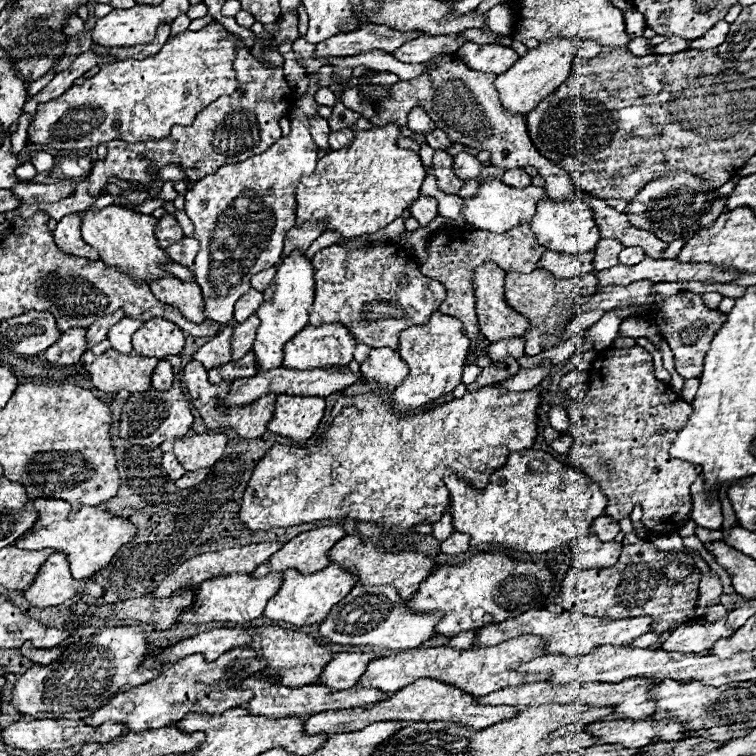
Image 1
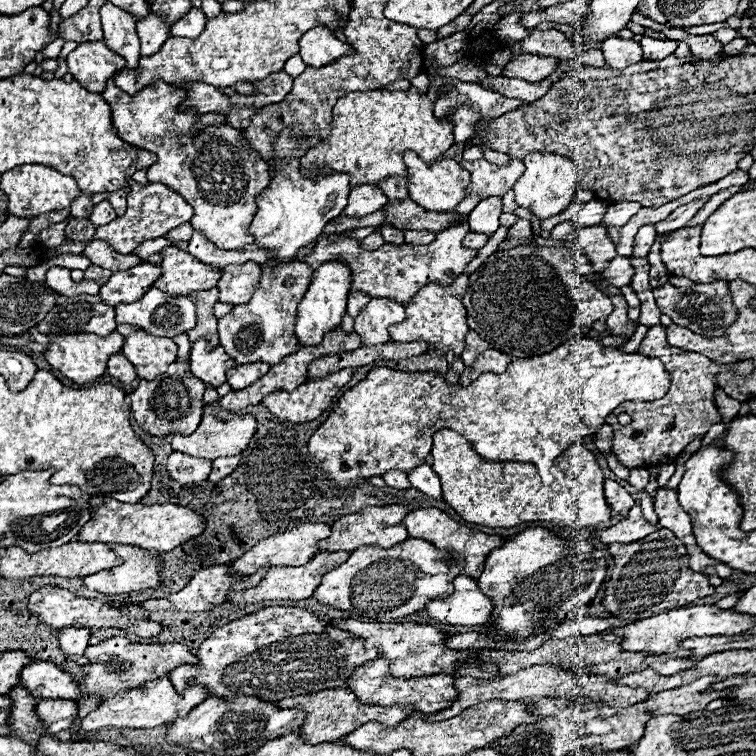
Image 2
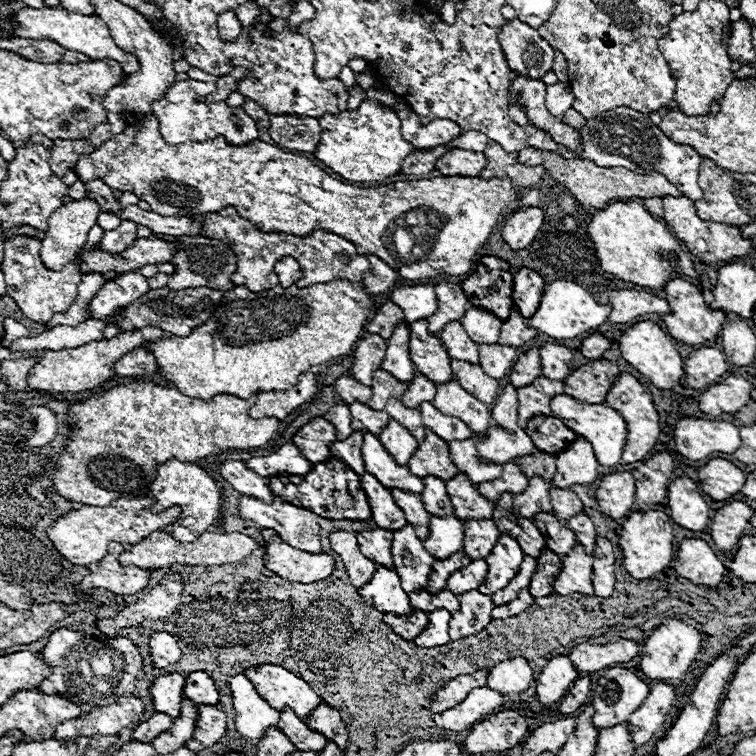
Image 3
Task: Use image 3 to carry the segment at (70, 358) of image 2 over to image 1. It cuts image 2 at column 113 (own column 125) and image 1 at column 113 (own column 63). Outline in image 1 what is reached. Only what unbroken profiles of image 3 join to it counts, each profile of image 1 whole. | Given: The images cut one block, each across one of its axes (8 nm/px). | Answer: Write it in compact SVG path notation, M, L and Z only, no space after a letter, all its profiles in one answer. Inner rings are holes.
M108 350L92 362L90 380L102 392L146 392L152 388L150 376L156 364L158 360L154 358L144 358L136 354L122 356L114 350Z

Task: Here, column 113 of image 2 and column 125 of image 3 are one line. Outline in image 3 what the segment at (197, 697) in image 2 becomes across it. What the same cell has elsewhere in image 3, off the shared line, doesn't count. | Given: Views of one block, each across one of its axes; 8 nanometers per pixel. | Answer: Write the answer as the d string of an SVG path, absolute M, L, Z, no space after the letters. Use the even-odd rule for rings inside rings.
M122 696L116 704L94 708L88 714L82 714L74 720L66 720L56 728L54 738L74 740L80 736L114 736L128 724L138 724L144 714L142 700L134 696Z

